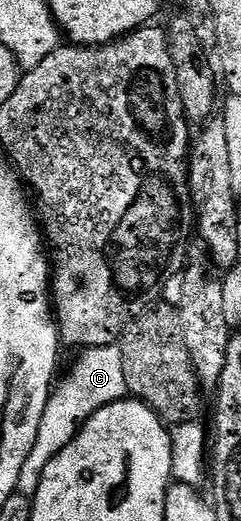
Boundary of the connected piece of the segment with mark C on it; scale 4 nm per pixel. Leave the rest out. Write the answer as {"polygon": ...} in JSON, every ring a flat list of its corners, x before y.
{"polygon":[[120,346,90,347,82,350,74,365,73,371,65,375,65,380,54,386,47,405,43,409,43,421,39,421,39,433,35,437,35,445,31,445,31,453,27,453,27,461,23,461,23,473,19,473,17,491,22,495,32,496,39,489,43,469,51,465,51,457,55,457,77,435,77,431,99,409,127,395,127,381,123,377,123,353]]}

